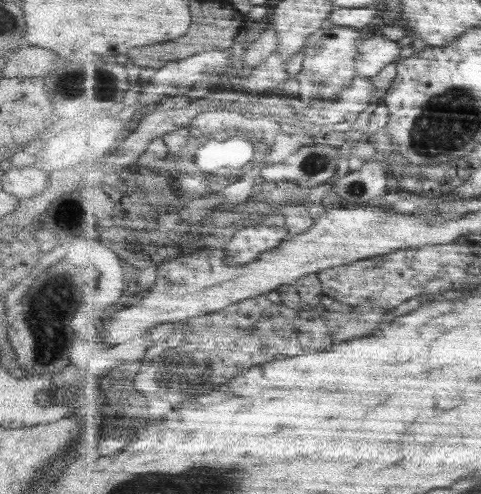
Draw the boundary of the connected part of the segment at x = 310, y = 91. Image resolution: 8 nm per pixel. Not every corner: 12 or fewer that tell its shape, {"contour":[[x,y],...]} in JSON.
{"contour":[[327,22],[311,35],[301,94],[337,100],[358,76],[359,28]]}

